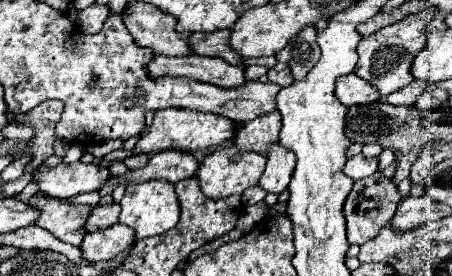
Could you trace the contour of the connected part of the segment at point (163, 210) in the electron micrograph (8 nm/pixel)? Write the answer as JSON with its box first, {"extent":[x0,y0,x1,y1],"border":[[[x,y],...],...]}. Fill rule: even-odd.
{"extent":[119,180,179,238],"border":[[[149,180],[145,184],[125,184],[125,196],[119,202],[121,216],[119,222],[135,230],[135,238],[149,238],[163,232],[169,232],[179,222],[179,200],[175,186],[167,180]]]}

